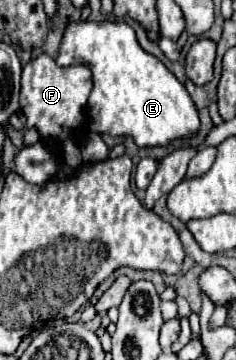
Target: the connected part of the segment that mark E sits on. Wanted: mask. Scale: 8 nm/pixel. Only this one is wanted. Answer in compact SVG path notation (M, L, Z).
M69 23L63 35L59 57L55 59L59 67L69 65L87 65L93 71L93 91L91 101L87 103L87 117L91 131L109 133L113 137L129 135L137 143L137 147L167 147L177 139L191 139L197 135L201 121L195 103L191 101L183 83L175 79L175 75L153 55L143 51L137 43L135 31L127 23Z

